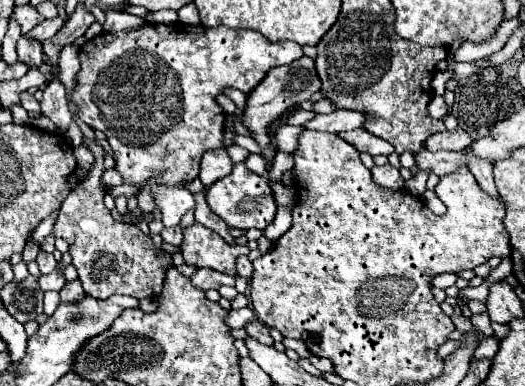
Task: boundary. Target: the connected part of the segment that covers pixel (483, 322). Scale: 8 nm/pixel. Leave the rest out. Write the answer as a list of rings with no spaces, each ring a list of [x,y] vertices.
[[[484,312],[484,314],[474,314],[472,318],[472,324],[484,334],[484,336],[490,336],[492,334],[492,326],[490,326],[490,318],[488,318],[488,314]]]

